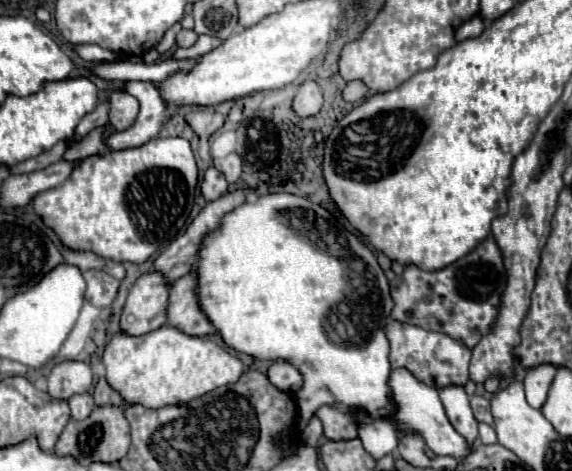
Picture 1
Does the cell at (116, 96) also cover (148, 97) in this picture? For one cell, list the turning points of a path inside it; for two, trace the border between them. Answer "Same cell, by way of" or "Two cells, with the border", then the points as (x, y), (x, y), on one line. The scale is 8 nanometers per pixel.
Two cells, with the border (111, 132), (122, 132), (128, 130), (135, 123), (135, 120), (139, 115), (139, 101), (134, 96), (131, 96), (131, 94), (124, 90)

